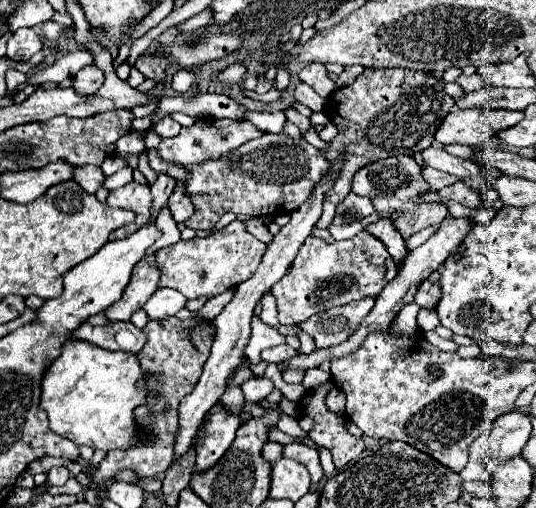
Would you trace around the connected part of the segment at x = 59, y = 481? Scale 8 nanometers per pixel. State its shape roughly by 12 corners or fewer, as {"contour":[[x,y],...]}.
{"contour":[[52,467],[48,481],[64,485],[72,473],[68,467]]}

